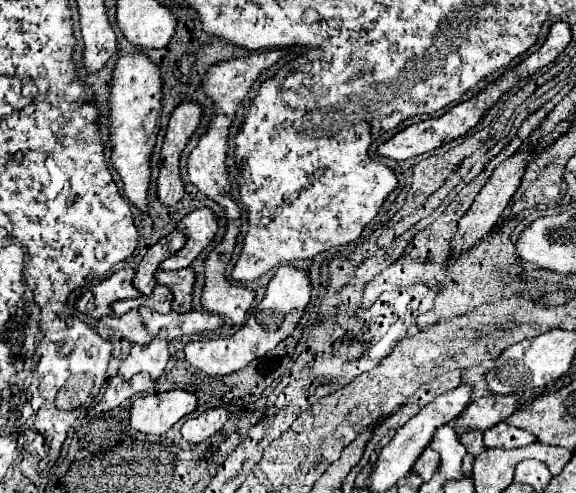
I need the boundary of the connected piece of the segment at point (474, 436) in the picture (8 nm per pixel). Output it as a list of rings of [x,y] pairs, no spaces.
[[[467,431],[467,433],[459,435],[459,441],[465,445],[469,455],[479,455],[479,453],[487,451],[487,447],[483,443],[483,431]]]

